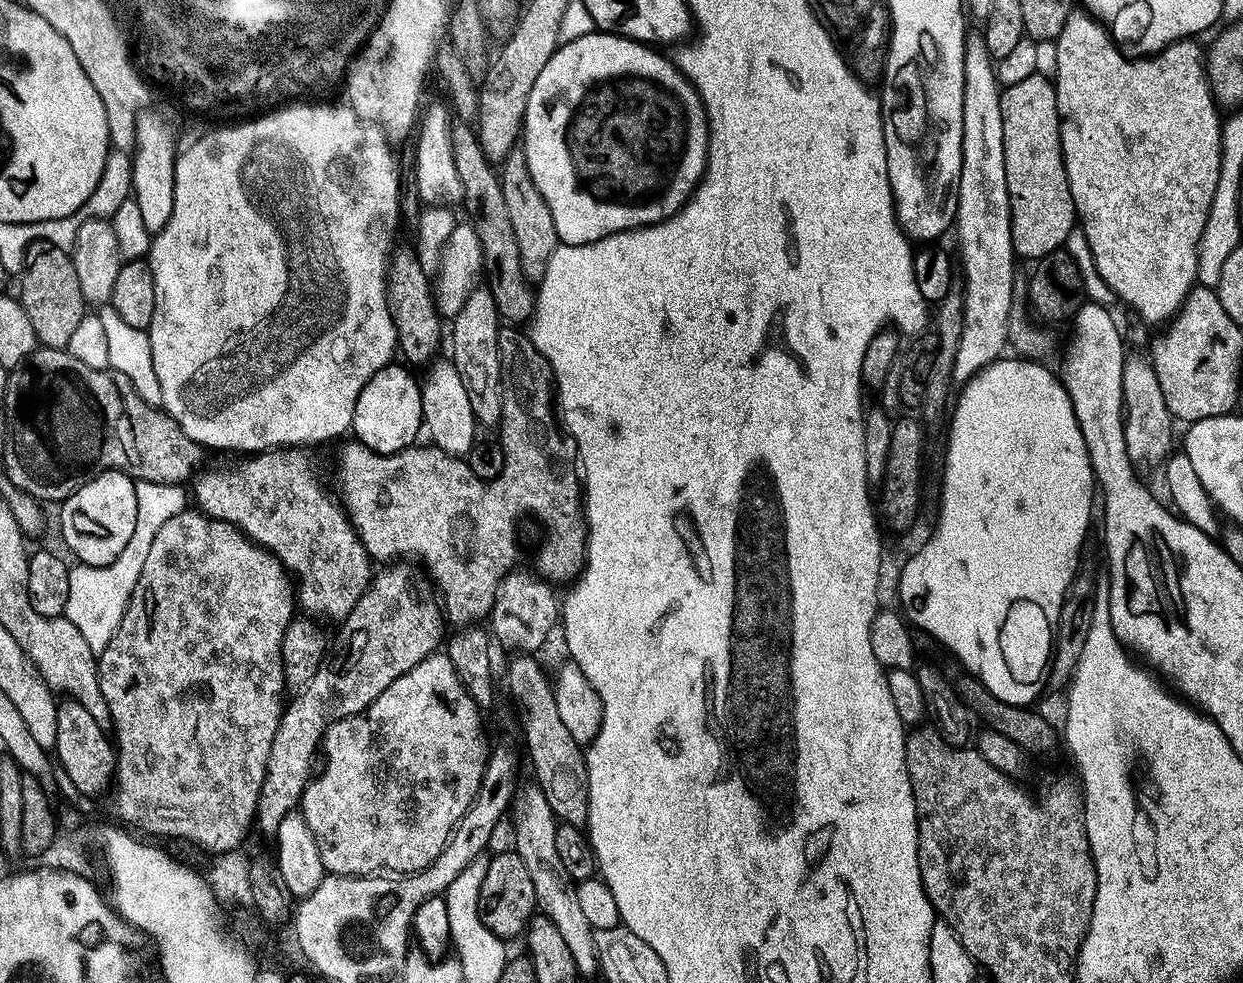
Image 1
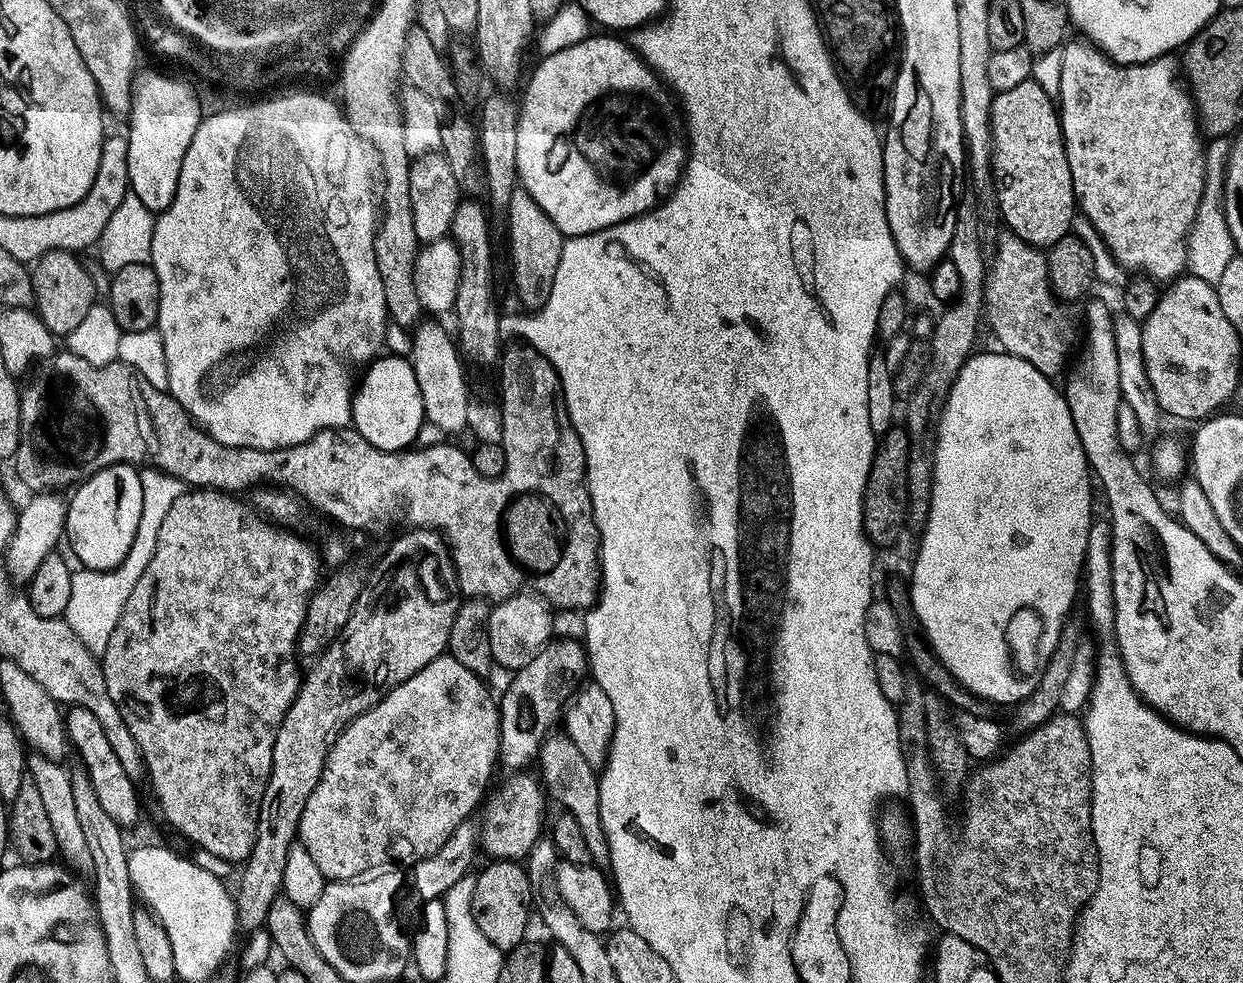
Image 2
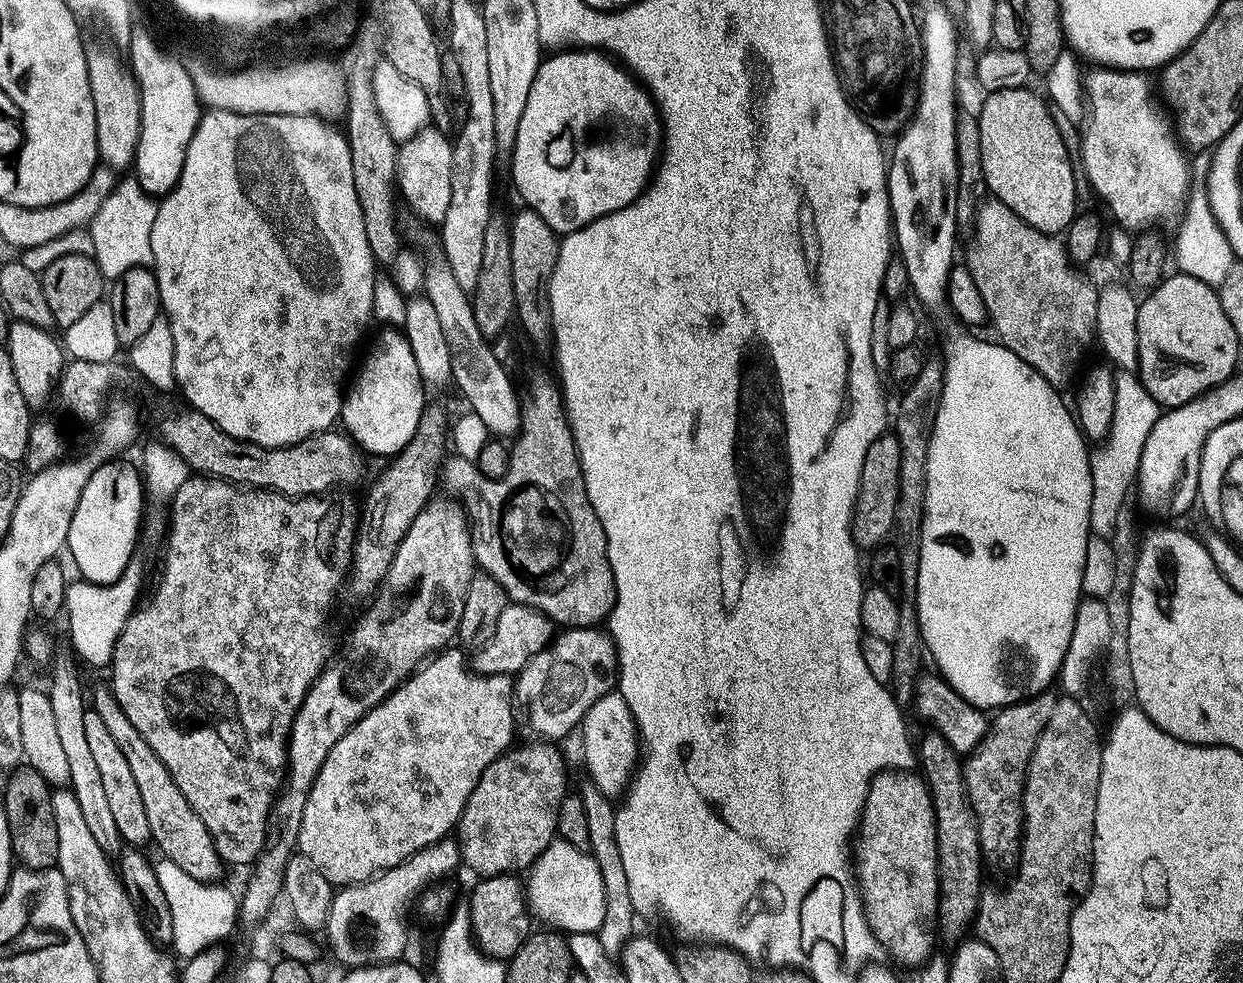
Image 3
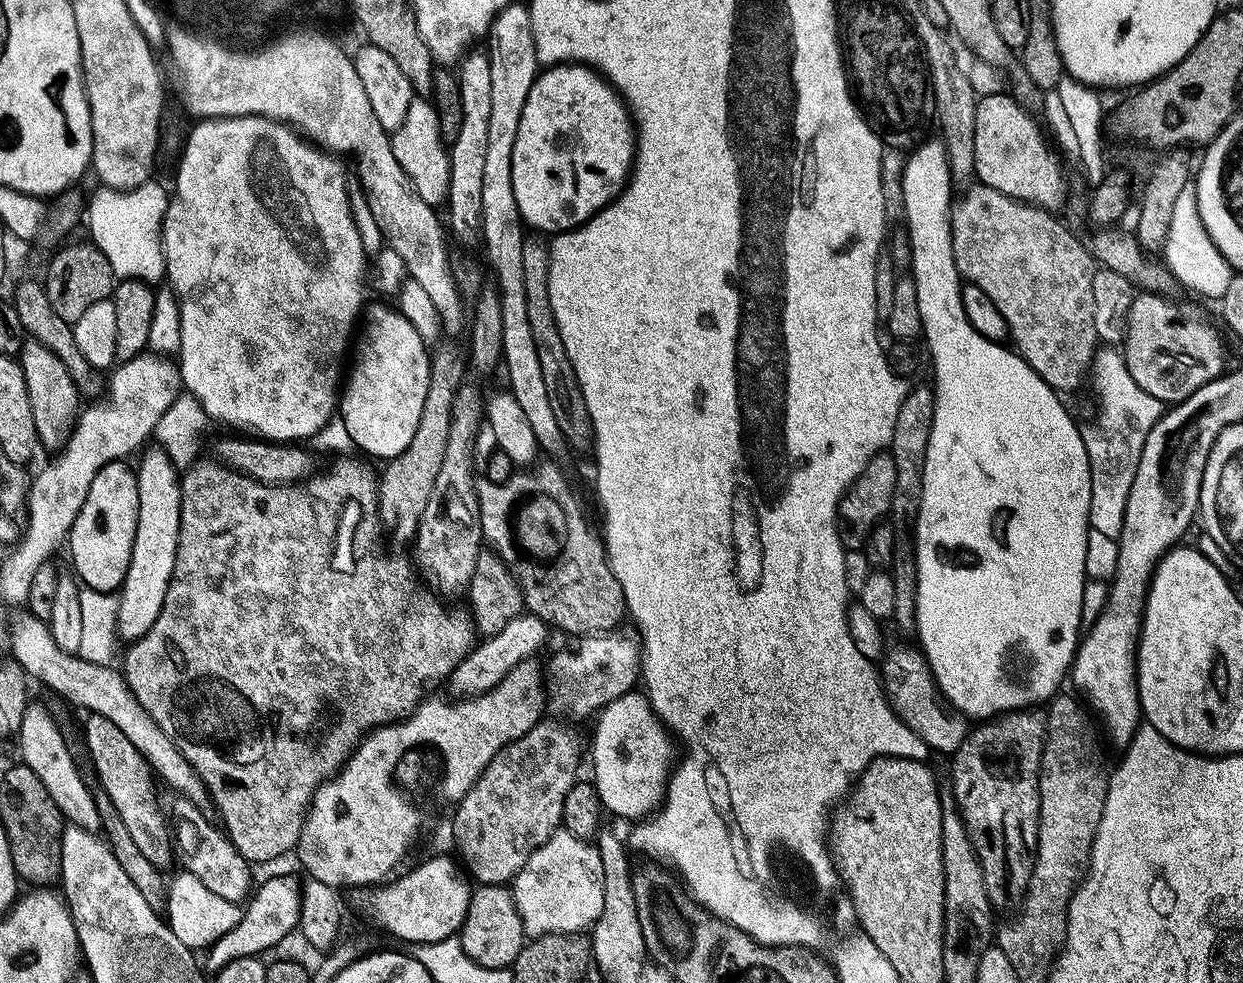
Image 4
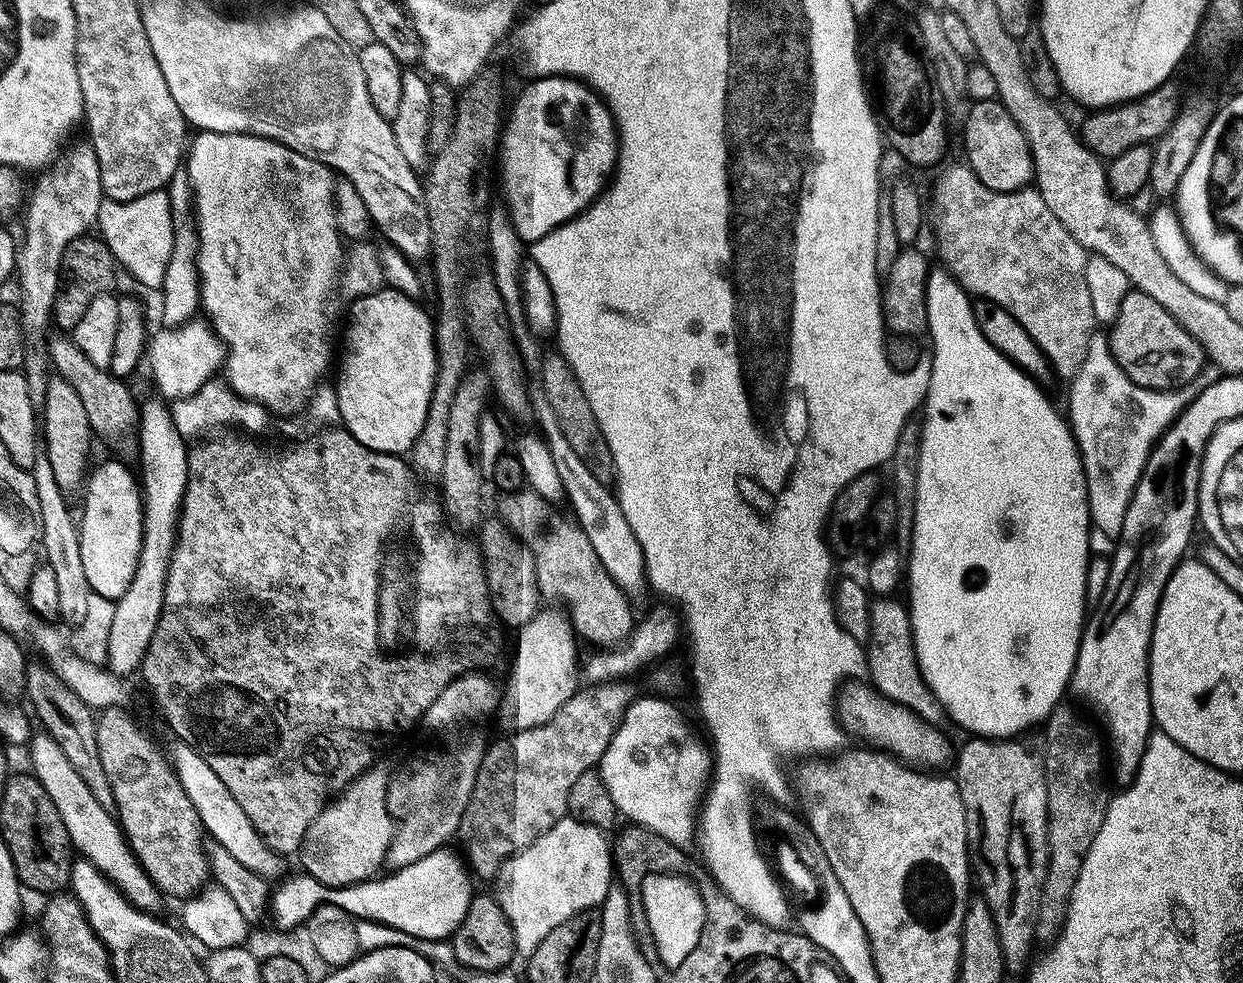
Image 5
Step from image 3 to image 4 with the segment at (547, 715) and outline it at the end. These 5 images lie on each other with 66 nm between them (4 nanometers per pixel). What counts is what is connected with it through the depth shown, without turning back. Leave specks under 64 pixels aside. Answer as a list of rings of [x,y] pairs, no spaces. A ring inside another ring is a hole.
[[[633,624],[625,625],[623,628],[615,629],[603,634],[583,637],[579,641],[577,648],[572,648],[569,652],[560,652],[549,664],[546,664],[546,672],[552,675],[552,681],[546,684],[546,704],[556,712],[561,712],[565,716],[563,719],[584,720],[595,717],[601,708],[605,708],[610,701],[619,696],[624,696],[627,692],[633,691],[641,679],[640,662],[642,659],[642,648],[637,641],[641,639],[639,630]]]

